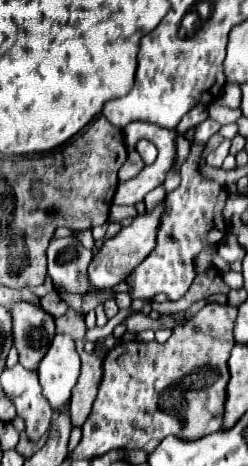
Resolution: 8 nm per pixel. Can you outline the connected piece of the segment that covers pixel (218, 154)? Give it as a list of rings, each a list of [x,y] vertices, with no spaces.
[[[223,140],[221,144],[219,144],[219,148],[215,148],[213,152],[209,152],[209,156],[205,158],[205,162],[209,164],[209,166],[221,166],[223,164],[223,160],[227,158],[227,154],[229,154],[229,140]]]

